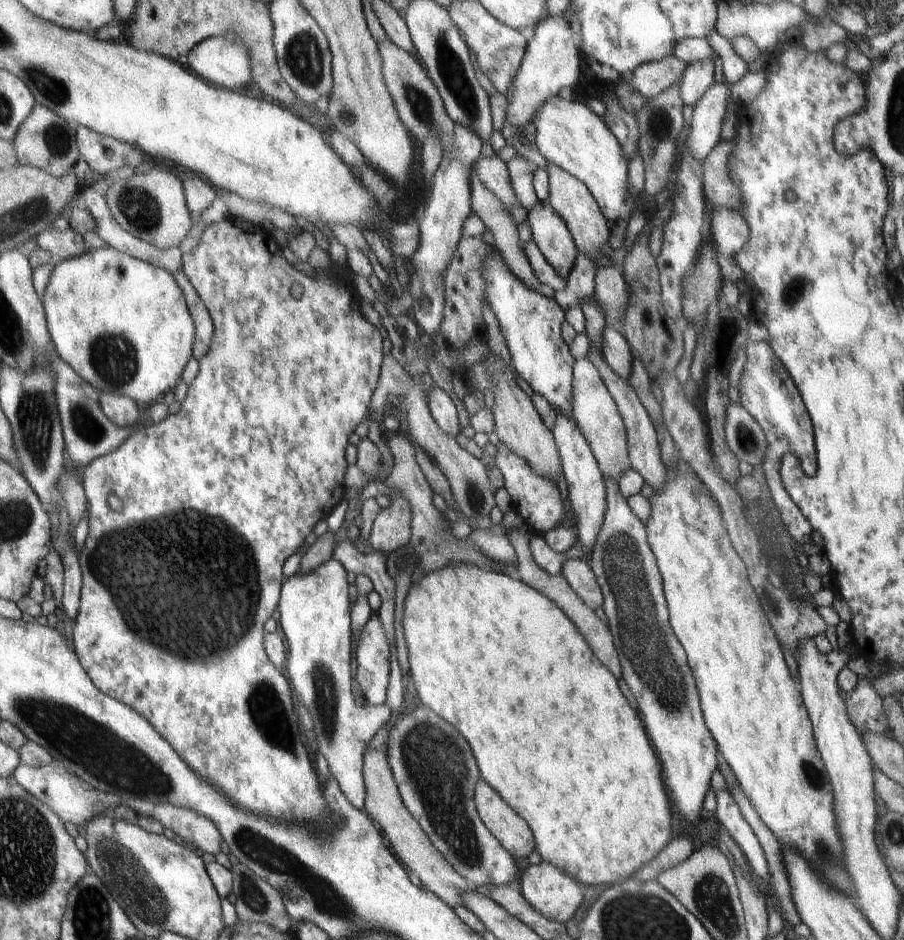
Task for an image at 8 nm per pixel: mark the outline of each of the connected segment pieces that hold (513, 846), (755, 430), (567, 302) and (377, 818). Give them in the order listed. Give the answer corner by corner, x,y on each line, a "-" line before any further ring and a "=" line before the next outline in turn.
482,778
475,786
475,805
480,820
515,858
526,858
536,848
535,838
526,824
=
730,402
725,408
724,428
726,442
739,462
748,462
753,467
763,464
770,441
740,402
=
577,252
573,269
566,278
565,287
555,291
553,299
563,308
581,304
583,297
592,297
597,293
596,266
589,255
=
373,749
364,753
363,777
366,791
365,813
378,826
382,835
388,838
388,842
394,848
394,855
420,878
422,886
441,898
450,908
463,906
461,895
468,891
474,892
475,889
450,866
405,807
384,749

